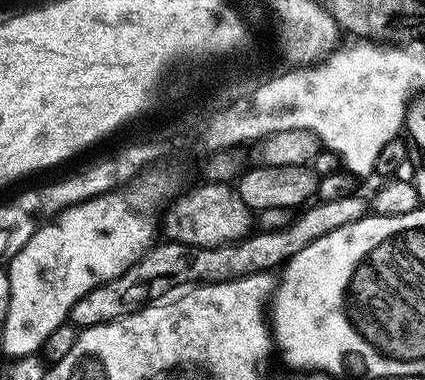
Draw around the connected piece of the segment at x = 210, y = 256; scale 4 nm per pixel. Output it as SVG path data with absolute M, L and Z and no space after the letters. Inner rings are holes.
M355 193L337 200L313 202L300 213L301 216L299 214L293 218L286 227L260 229L249 234L247 239L240 239L237 243L227 243L221 247L191 247L190 244L179 241L164 243L161 247L160 244L153 246L152 250L145 253L133 267L126 269L126 273L122 273L114 281L106 281L90 289L86 297L74 301L70 316L71 326L76 326L76 329L97 327L133 315L141 307L153 301L163 300L172 293L167 291L172 291L175 287L225 283L235 279L245 279L248 275L271 272L273 270L271 267L279 268L303 247L325 235L326 232L338 229L342 225L350 225L369 214L369 200L364 200L360 195Z

